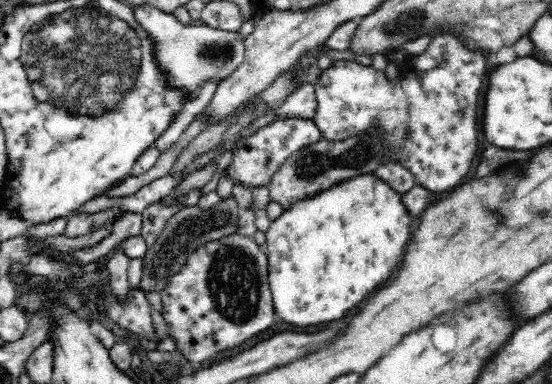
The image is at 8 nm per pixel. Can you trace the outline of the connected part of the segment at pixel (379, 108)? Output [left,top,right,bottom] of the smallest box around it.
[311,34,490,192]

